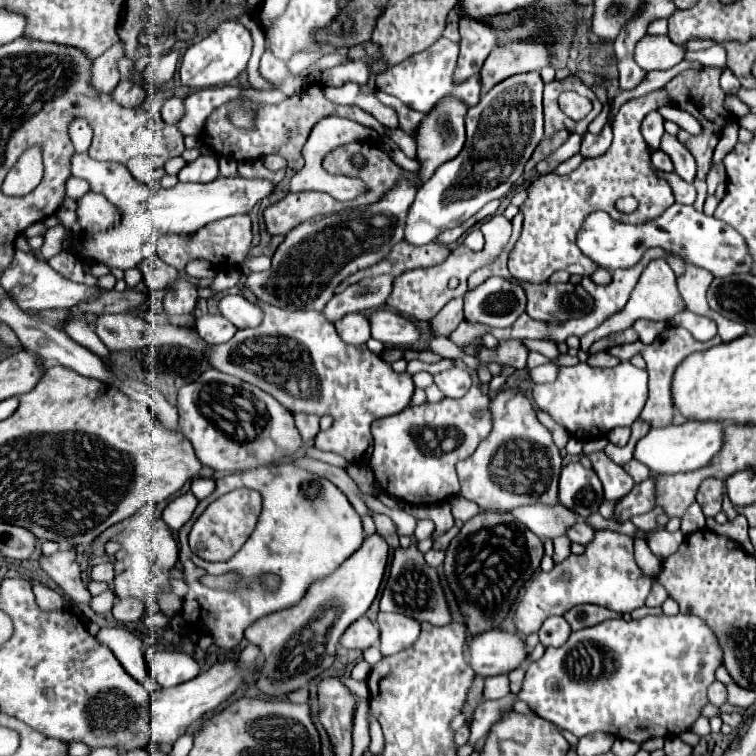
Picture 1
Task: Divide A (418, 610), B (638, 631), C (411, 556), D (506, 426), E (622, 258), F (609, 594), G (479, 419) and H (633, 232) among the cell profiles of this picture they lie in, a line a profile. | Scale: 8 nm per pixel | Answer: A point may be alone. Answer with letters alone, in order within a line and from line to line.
A C
B
D
E H
F
G

